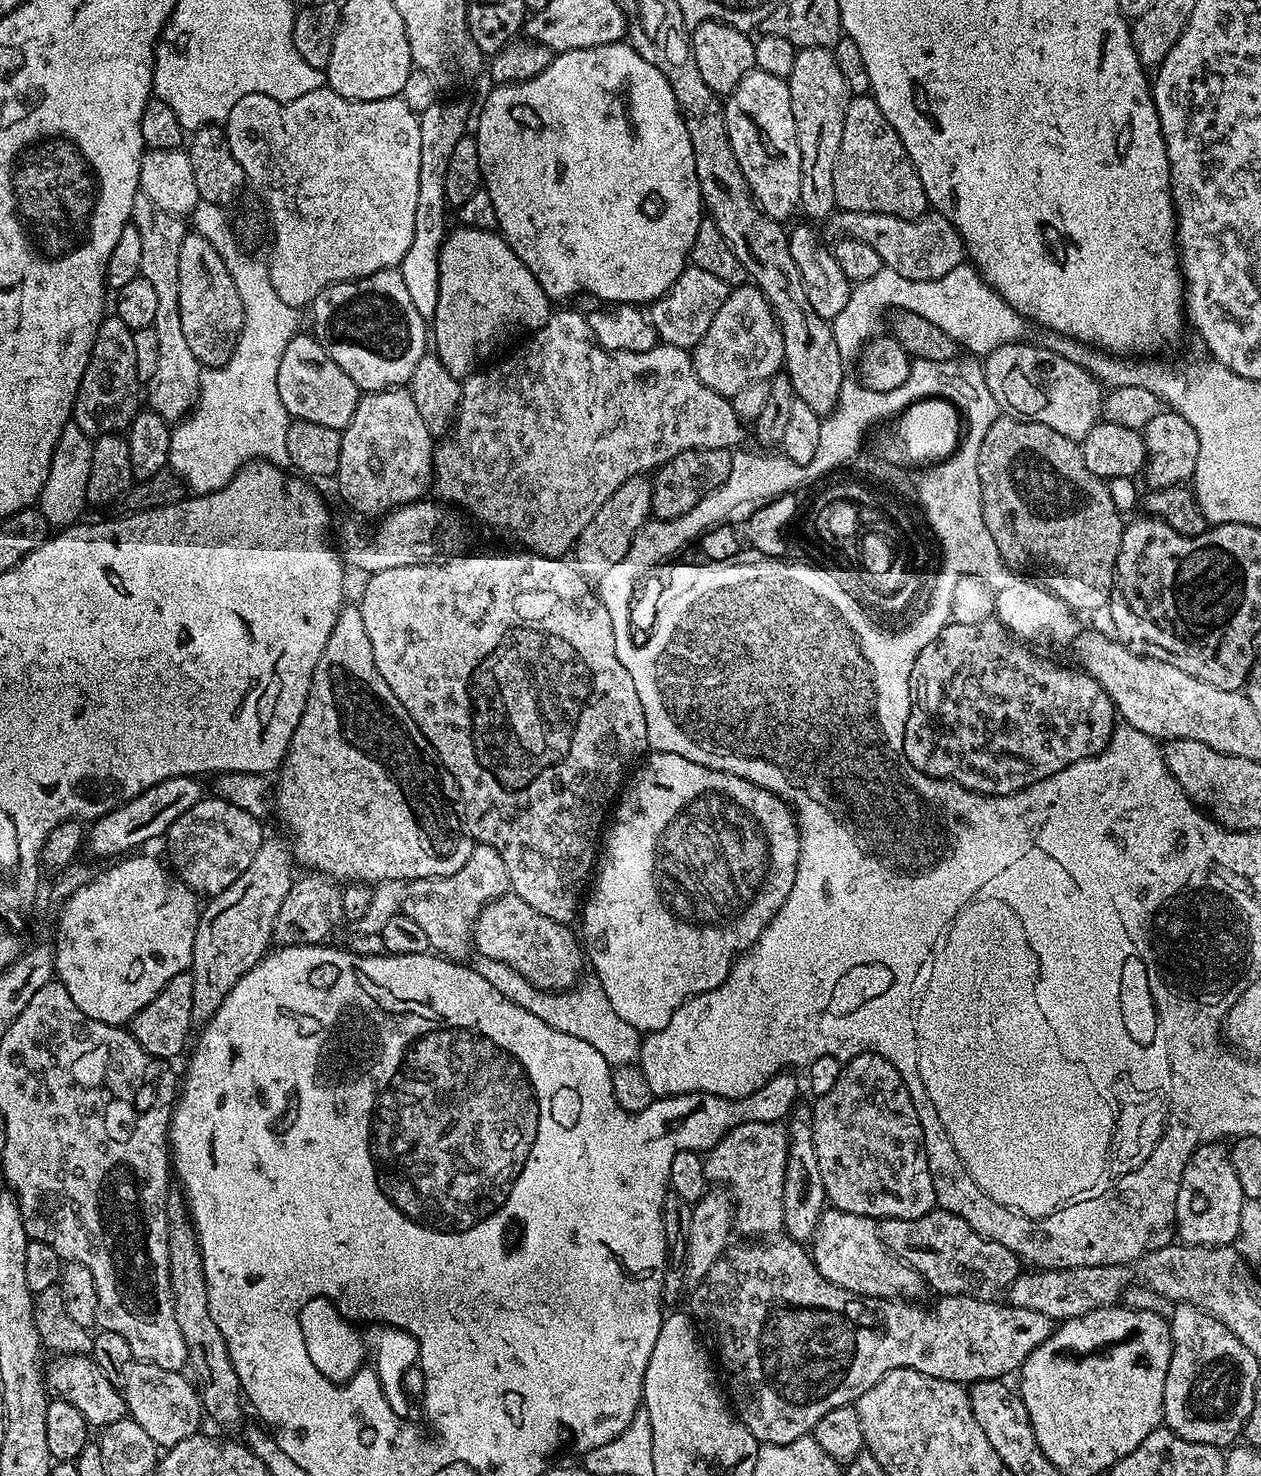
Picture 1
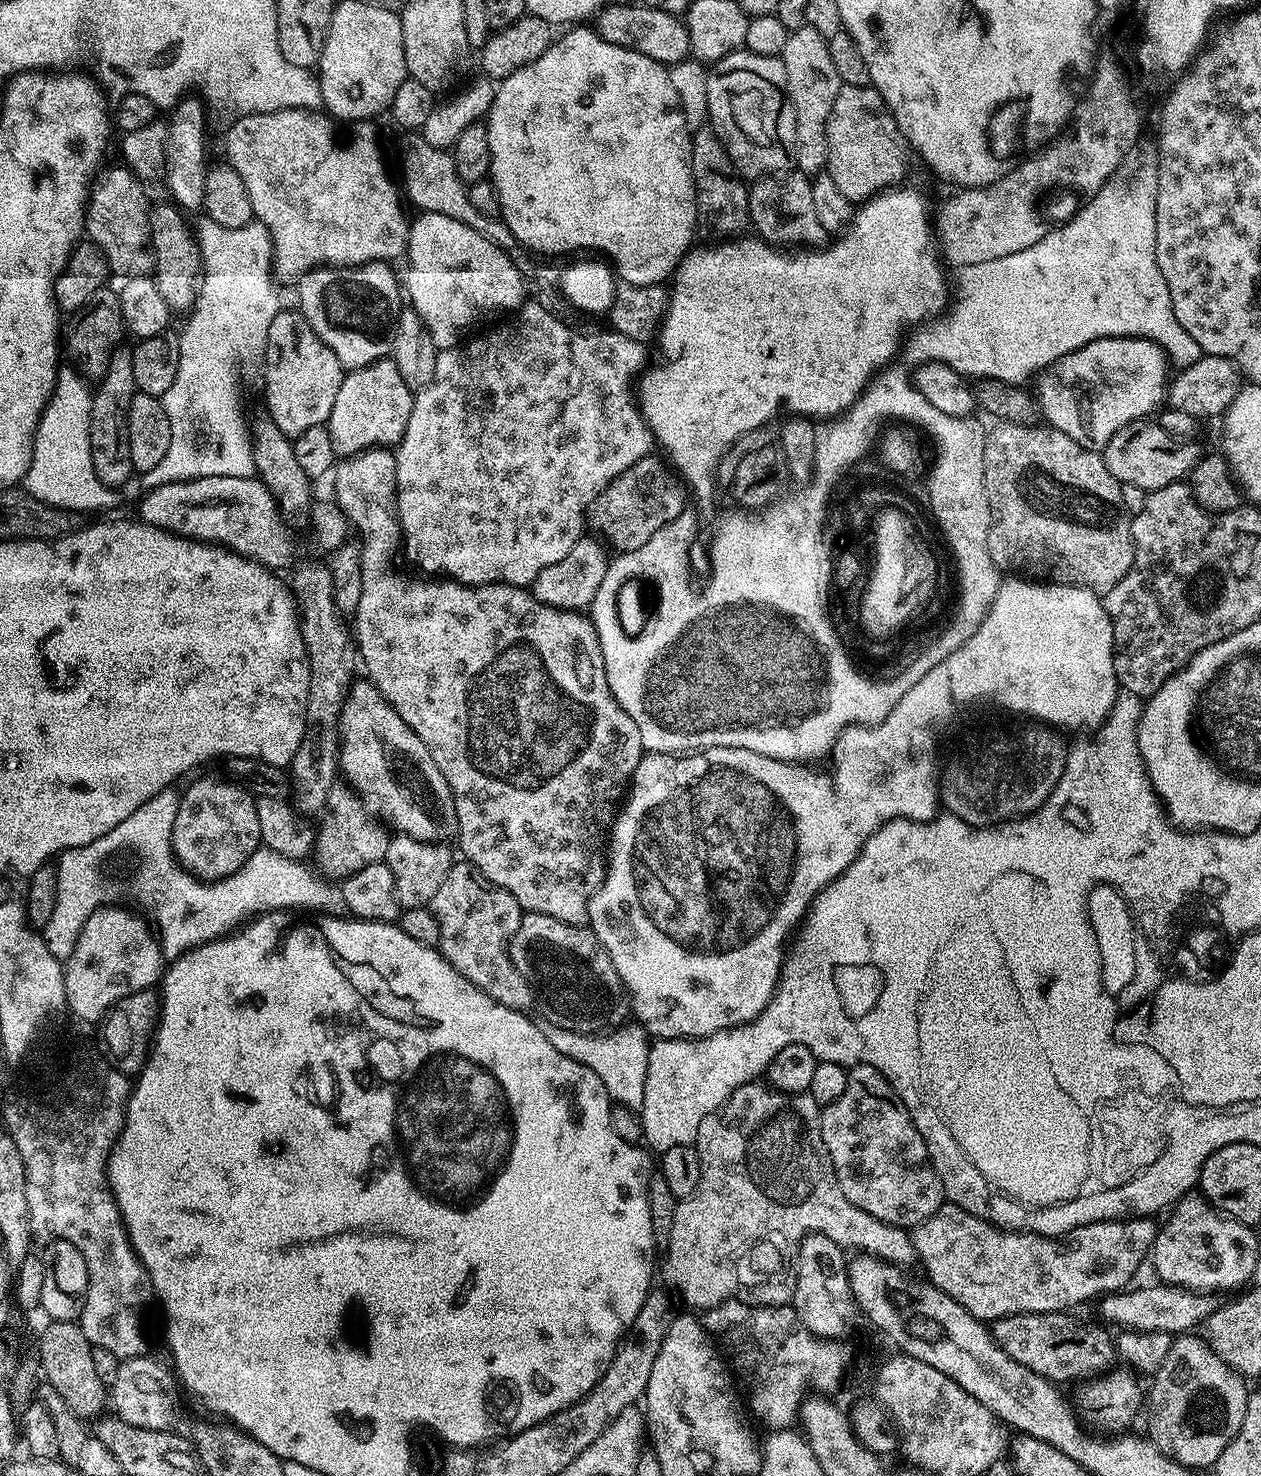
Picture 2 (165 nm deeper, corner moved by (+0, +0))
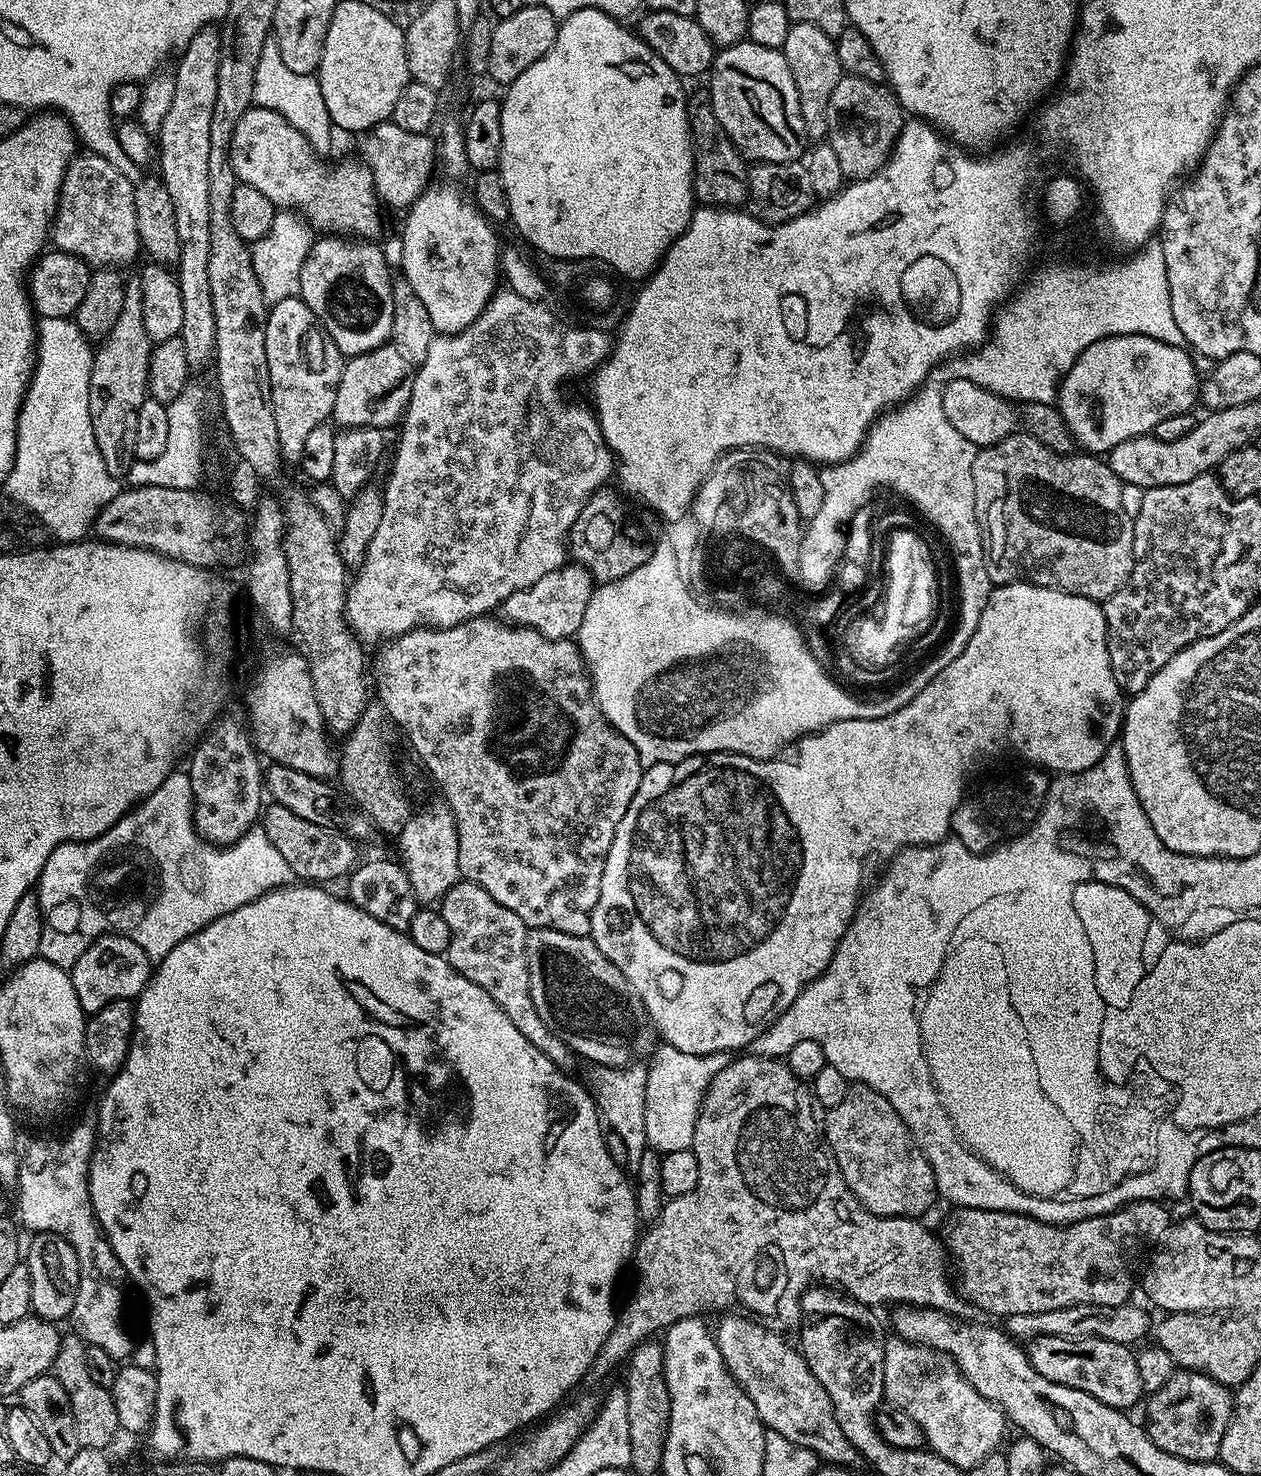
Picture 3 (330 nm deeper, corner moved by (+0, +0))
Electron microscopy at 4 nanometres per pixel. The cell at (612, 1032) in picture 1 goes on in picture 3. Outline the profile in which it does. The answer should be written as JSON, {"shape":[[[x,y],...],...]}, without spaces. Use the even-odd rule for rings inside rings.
{"shape":[[[633,1062],[627,1064],[625,1068],[596,1066],[592,1070],[590,1088],[594,1093],[596,1107],[603,1123],[622,1138],[623,1145],[626,1146],[626,1152],[622,1155],[623,1163],[629,1173],[635,1174],[638,1170],[638,1162],[642,1162],[642,1154],[648,1148],[648,1139],[646,1138],[647,1067],[643,1063]]]}

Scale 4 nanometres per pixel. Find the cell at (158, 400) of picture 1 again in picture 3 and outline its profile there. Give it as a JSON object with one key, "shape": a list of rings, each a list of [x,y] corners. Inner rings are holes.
{"shape":[[[91,154],[73,156],[60,187],[60,202],[52,221],[50,240],[59,251],[73,252],[89,266],[130,263],[142,252],[138,218],[134,214],[133,181],[126,174],[118,174],[106,158]]]}

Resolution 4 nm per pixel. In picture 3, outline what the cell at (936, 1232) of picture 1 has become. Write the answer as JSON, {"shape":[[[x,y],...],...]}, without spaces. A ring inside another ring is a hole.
{"shape":[[[1139,1200],[1127,1204],[1119,1212],[1111,1212],[1098,1218],[1086,1218],[1082,1222],[1066,1226],[1054,1226],[1013,1212],[953,1207],[948,1216],[948,1225],[944,1228],[942,1243],[958,1277],[958,1288],[963,1299],[969,1305],[977,1304],[984,1311],[1001,1318],[1014,1314],[1062,1310],[1066,1306],[1079,1304],[1113,1308],[1129,1303],[1131,1296],[1128,1295],[1132,1292],[1132,1283],[1135,1280],[1137,1283],[1138,1280],[1136,1263],[1139,1262],[1140,1255],[1144,1251],[1147,1253],[1153,1245],[1163,1240],[1164,1232],[1170,1226],[1168,1212],[1164,1208],[1167,1207],[1155,1200]]]}

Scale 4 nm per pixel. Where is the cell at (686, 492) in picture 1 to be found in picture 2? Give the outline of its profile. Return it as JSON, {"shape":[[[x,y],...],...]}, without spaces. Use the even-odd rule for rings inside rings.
{"shape":[[[652,454],[644,456],[634,466],[630,466],[630,470],[614,478],[614,482],[610,482],[606,490],[602,490],[590,509],[591,523],[592,520],[596,523],[597,530],[601,532],[599,535],[609,545],[612,543],[617,553],[638,550],[638,546],[642,546],[654,533],[662,530],[662,526],[674,522],[674,518],[686,511],[687,504],[684,503],[688,496],[684,493],[685,481],[667,463],[664,465],[654,457]]]}

